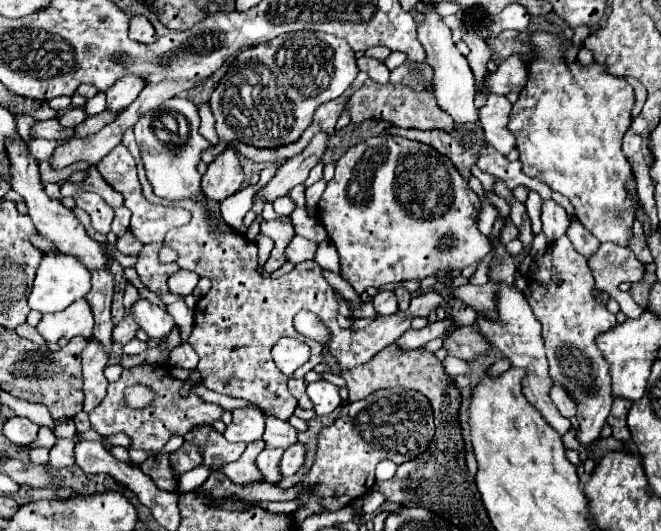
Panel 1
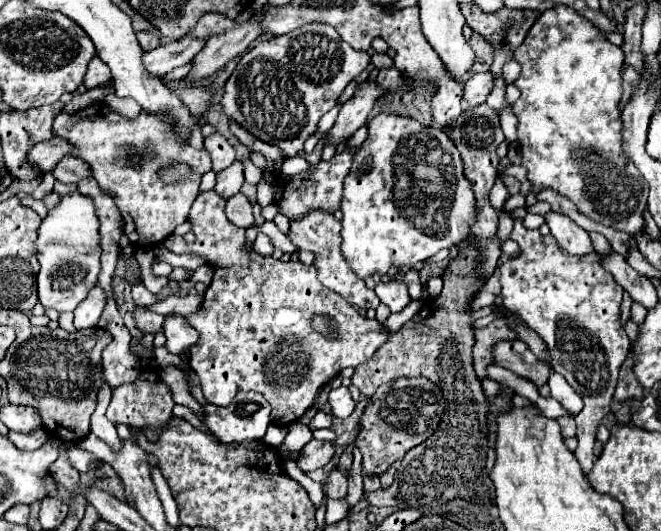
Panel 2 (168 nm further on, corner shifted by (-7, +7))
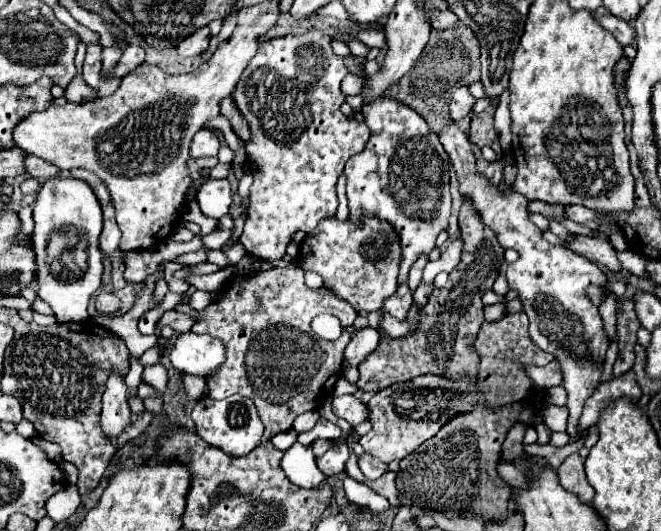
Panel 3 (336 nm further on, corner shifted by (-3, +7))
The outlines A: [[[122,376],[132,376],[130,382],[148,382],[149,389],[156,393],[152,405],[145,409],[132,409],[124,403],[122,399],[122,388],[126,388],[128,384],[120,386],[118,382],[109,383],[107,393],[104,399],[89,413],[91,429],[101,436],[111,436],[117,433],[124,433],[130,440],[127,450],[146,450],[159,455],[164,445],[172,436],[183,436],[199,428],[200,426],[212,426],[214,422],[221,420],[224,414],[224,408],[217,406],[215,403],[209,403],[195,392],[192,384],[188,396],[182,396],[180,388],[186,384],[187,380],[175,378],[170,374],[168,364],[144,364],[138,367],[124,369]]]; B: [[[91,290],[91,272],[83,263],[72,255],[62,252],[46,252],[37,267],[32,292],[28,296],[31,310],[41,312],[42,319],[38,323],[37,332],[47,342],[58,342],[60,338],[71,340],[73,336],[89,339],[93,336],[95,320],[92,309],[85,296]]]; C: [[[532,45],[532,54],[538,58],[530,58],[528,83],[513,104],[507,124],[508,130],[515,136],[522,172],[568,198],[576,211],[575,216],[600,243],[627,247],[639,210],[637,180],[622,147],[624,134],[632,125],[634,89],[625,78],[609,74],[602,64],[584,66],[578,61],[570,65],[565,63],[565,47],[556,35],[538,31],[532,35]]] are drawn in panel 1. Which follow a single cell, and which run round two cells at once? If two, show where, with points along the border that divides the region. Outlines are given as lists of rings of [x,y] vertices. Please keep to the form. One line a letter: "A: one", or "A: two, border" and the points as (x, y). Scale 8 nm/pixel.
A: one
B: two, border (84, 299), (80, 298), (66, 308), (43, 315)
C: one

